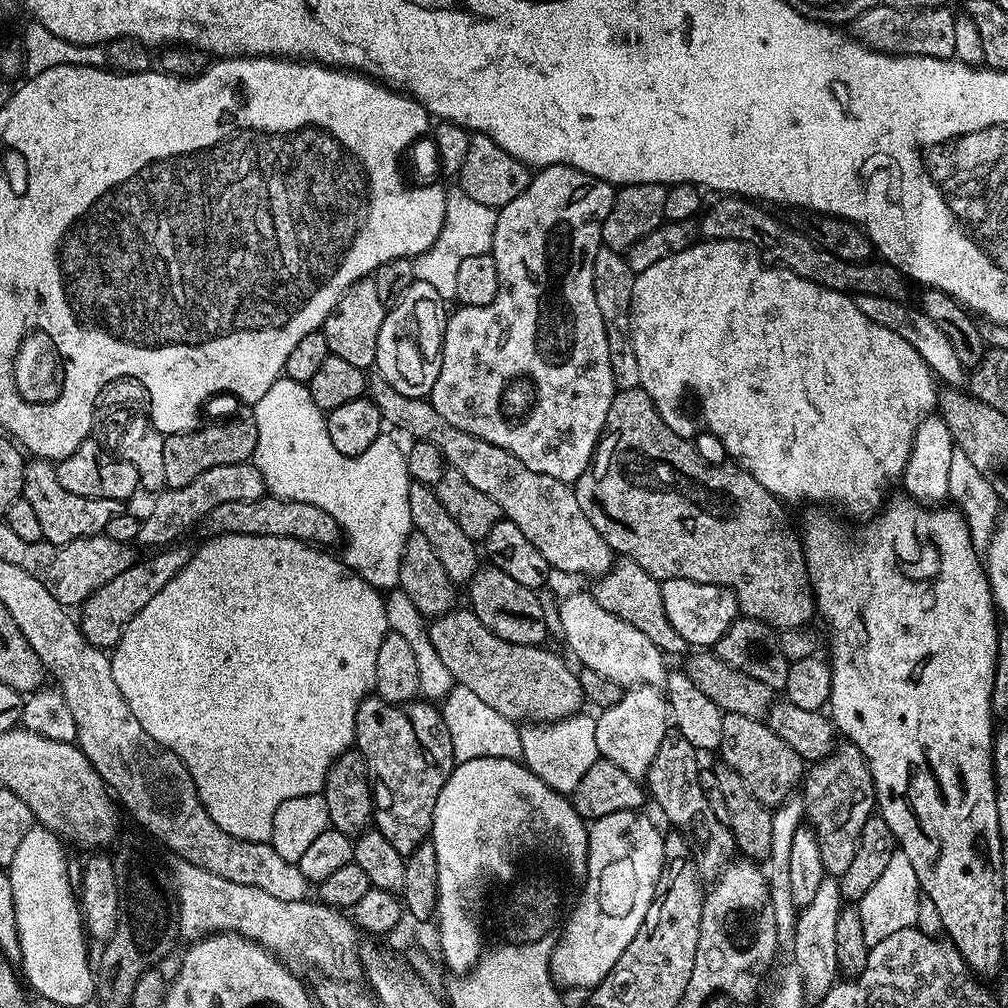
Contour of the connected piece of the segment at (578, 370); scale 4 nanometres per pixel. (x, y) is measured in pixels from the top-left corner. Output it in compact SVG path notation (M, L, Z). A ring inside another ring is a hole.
M550 164L529 179L526 190L514 202L497 211L491 253L498 266L498 294L486 305L460 306L451 313L454 326L468 326L470 378L462 394L452 394L452 398L430 397L438 413L458 430L509 451L530 470L567 482L576 481L592 461L610 402L618 391L610 370L606 326L598 310L598 298L594 298L594 258L598 258L602 246L600 226L606 214L610 214L616 194L613 184L594 178L594 174L586 174L568 164ZM516 368L536 368L540 372L540 384L548 392L544 396L544 412L532 420L528 432L518 435L508 432L500 424L500 416L496 416L496 392L500 392L504 376L512 376Z

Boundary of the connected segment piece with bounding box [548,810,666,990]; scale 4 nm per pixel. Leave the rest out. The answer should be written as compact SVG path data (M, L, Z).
M643 811L619 812L618 814L606 814L606 818L598 818L591 821L588 830L588 862L586 865L586 873L588 877L584 880L584 889L580 892L580 897L576 900L576 905L572 908L572 913L563 921L562 927L559 929L560 941L557 939L552 945L552 956L548 960L548 972L553 976L559 987L564 988L584 988L583 990L591 990L602 982L602 978L606 978L606 974L610 974L610 970L614 966L614 962L618 962L618 958L622 958L622 950L626 950L626 946L630 946L630 942L634 942L634 934L638 934L638 930L642 926L642 922L646 918L646 910L650 910L650 902L656 897L656 884L660 881L660 875L664 872L666 863L664 858L664 836L662 832L656 829L656 824L648 816L643 816Z

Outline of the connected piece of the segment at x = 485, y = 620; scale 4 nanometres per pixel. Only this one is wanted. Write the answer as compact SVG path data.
M491 566L477 567L466 585L470 610L498 638L511 644L543 645L546 628L544 626L544 608L533 589L514 582L510 574L502 574L502 570Z

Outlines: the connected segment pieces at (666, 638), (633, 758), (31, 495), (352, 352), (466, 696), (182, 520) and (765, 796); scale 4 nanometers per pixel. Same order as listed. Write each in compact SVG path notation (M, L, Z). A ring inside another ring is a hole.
M627 558L617 559L599 579L600 581L590 588L590 593L602 609L642 631L661 652L671 654L671 652L685 651L684 640L672 629L666 618L666 608L662 606L661 581L646 574L646 570L638 566L638 562Z
M656 686L629 688L616 706L603 709L599 715L596 720L599 755L614 762L614 766L622 766L626 774L647 777L662 738L670 732L670 707L665 693Z
M32 458L24 465L24 494L22 499L30 502L38 522L42 526L44 539L50 544L65 544L78 538L99 536L107 533L110 518L118 518L125 511L123 500L110 498L90 498L82 494L70 494L58 482L56 464L39 458Z
M363 278L351 284L331 314L324 319L322 331L329 353L359 368L371 369L382 352L382 322L385 311L386 305L378 298L375 279Z
M462 684L453 686L442 700L442 715L446 730L450 730L450 742L454 746L454 758L457 762L470 758L490 758L501 756L507 760L520 760L523 757L523 738L521 729L511 720L507 720L498 710L486 706L474 690Z
M245 462L243 464L231 464L230 466L214 466L214 470L206 470L206 474L198 474L198 478L194 478L194 482L190 482L186 486L181 488L165 487L153 499L157 500L153 502L152 509L148 512L148 517L146 515L143 517L140 526L139 543L143 545L148 542L154 542L162 544L158 546L169 545L172 542L170 540L178 537L191 524L196 523L197 525L214 506L220 506L222 502L248 502L256 500L260 496L265 495L265 492L264 479L255 464Z
M724 713L718 752L724 755L723 763L744 779L754 798L761 800L765 806L783 805L793 795L791 792L801 787L806 775L806 761L787 742L778 738L763 719L754 716Z

